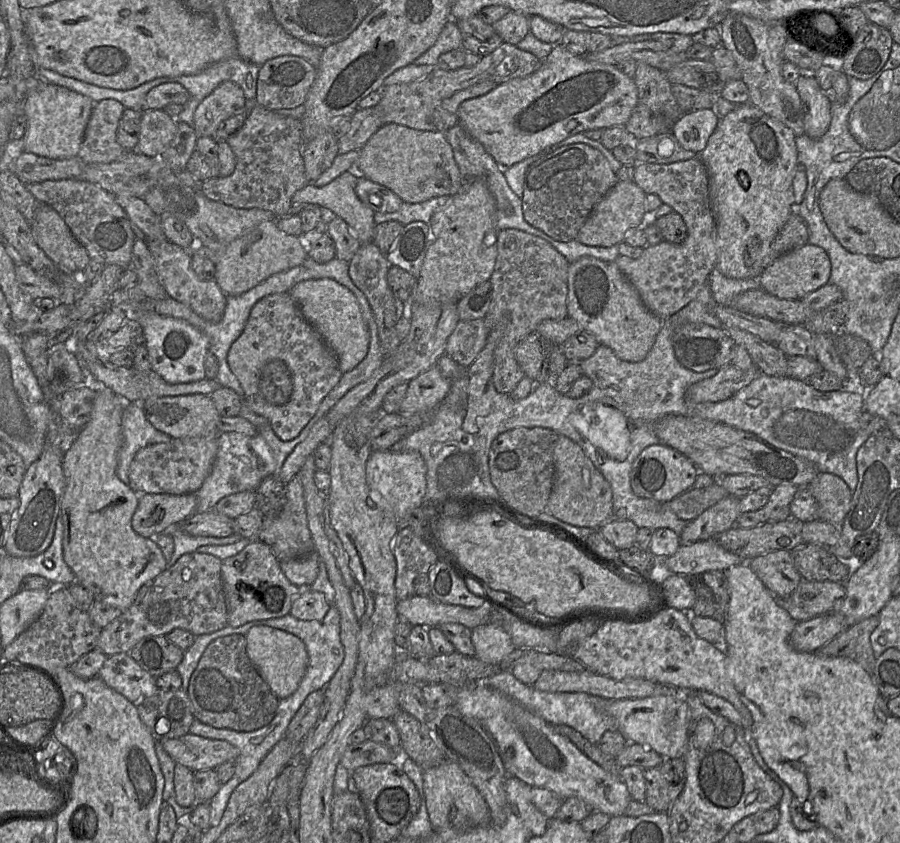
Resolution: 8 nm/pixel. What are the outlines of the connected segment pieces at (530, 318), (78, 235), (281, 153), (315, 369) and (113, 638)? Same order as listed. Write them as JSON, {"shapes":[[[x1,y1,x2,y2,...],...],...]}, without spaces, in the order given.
{"shapes":[[[504,229,497,233,497,259,491,274,492,300,485,315,485,323,491,331,501,317,510,320,503,337,494,351,493,384,498,393,510,394,526,376,515,359,517,344,527,335,536,332,537,326,547,319,563,319,567,314,568,267,569,262,545,240,519,229]],[[76,179,24,184,40,203,51,206,61,216,73,236,87,250,90,259,104,265,130,266,137,236,128,215,113,194,96,184]],[[255,104,249,109,243,125,226,141,236,157,235,170,227,177,218,176,203,181,202,193,210,200,235,208,259,208,272,212,277,218,288,217,294,194,309,184,305,175,301,121]],[[288,293,268,295,254,305,243,333,229,349,227,360,244,390,248,406,266,417,282,440,292,440,300,434,343,375,337,356,305,320]],[[198,551,181,556,153,581,139,604,132,604,100,633,95,649,110,656,129,651,147,636,166,636,174,629,184,629,194,636,216,632,228,626,224,596,222,561]]]}

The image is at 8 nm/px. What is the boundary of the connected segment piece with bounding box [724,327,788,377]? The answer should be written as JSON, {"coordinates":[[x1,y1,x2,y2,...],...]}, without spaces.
{"coordinates":[[725,327,724,330,735,345,740,345,747,350,760,374,777,377,787,376,788,356,775,344,764,342,746,331]]}

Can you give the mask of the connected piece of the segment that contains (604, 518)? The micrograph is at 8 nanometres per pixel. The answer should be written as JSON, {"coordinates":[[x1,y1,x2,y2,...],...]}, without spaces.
{"coordinates":[[558,435,553,460,555,480,546,506,548,514,570,525,596,530,614,519,611,486,577,443]]}

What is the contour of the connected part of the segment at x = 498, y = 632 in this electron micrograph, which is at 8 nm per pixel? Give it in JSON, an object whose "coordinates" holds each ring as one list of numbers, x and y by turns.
{"coordinates":[[484,624,472,630,475,657,489,664,501,663,516,648,509,633,499,625]]}

